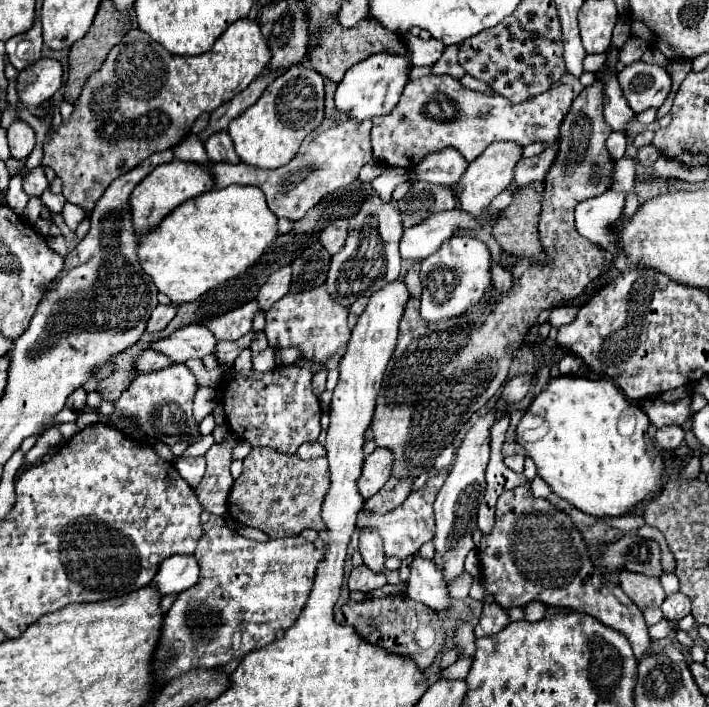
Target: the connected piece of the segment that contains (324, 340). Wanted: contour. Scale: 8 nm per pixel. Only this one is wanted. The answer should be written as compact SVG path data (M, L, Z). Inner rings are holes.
M323 287L303 291L303 293L287 293L267 311L267 327L265 335L271 349L289 349L295 347L301 351L303 359L313 361L317 365L325 365L337 349L345 347L351 335L347 331L347 309L327 297Z

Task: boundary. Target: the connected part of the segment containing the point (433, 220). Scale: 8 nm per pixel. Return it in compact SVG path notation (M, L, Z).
M453 209L447 213L439 213L435 217L429 217L427 221L421 221L419 225L405 229L401 237L401 257L405 259L425 259L427 255L435 253L447 239L453 237L453 233L461 229L477 229L477 227L489 227L499 219L501 211L489 213L487 209L475 217L463 209Z

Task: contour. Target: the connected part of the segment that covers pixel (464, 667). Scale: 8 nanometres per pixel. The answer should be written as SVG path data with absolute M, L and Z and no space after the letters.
M461 657L461 659L457 659L451 667L447 667L447 669L441 671L439 679L465 679L467 673L469 673L471 661L473 661L471 657Z

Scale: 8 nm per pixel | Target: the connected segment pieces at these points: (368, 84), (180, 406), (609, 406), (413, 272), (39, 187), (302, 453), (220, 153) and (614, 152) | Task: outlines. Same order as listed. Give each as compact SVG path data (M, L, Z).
M379 53L359 61L345 73L343 81L337 85L337 91L335 91L337 111L345 113L349 119L355 119L355 121L365 121L365 119L391 113L407 83L409 69L411 69L409 59L405 59L403 55L391 55L391 53Z
M175 363L149 375L137 375L135 381L115 401L115 415L135 421L137 429L141 429L149 439L161 441L165 445L175 445L179 441L189 443L191 437L199 433L199 425L193 417L195 391L197 381L193 373L183 363Z
M559 375L551 377L543 391L533 397L531 405L523 413L517 425L517 443L525 449L525 455L535 461L537 475L577 509L589 515L625 515L639 501L653 499L661 491L663 463L649 433L649 417L645 411L631 403L609 379L591 381L587 377Z
M409 261L409 269L403 273L403 281L409 289L411 297L421 297L421 283L419 283L419 261Z
M37 167L37 169L31 169L25 173L25 181L23 181L23 189L27 195L31 197L41 197L41 193L49 187L49 181L43 173L43 167Z
M315 441L315 443L303 443L299 449L297 449L297 453L295 453L299 459L303 459L303 461L309 461L309 459L317 459L317 457L321 457L321 455L325 455L325 449Z
M215 133L205 141L205 151L211 157L211 161L215 163L239 163L239 157L233 149L233 141L229 139L229 135L223 133Z
M611 133L607 139L607 151L613 159L621 159L625 155L625 147L627 147L627 137L625 133Z

